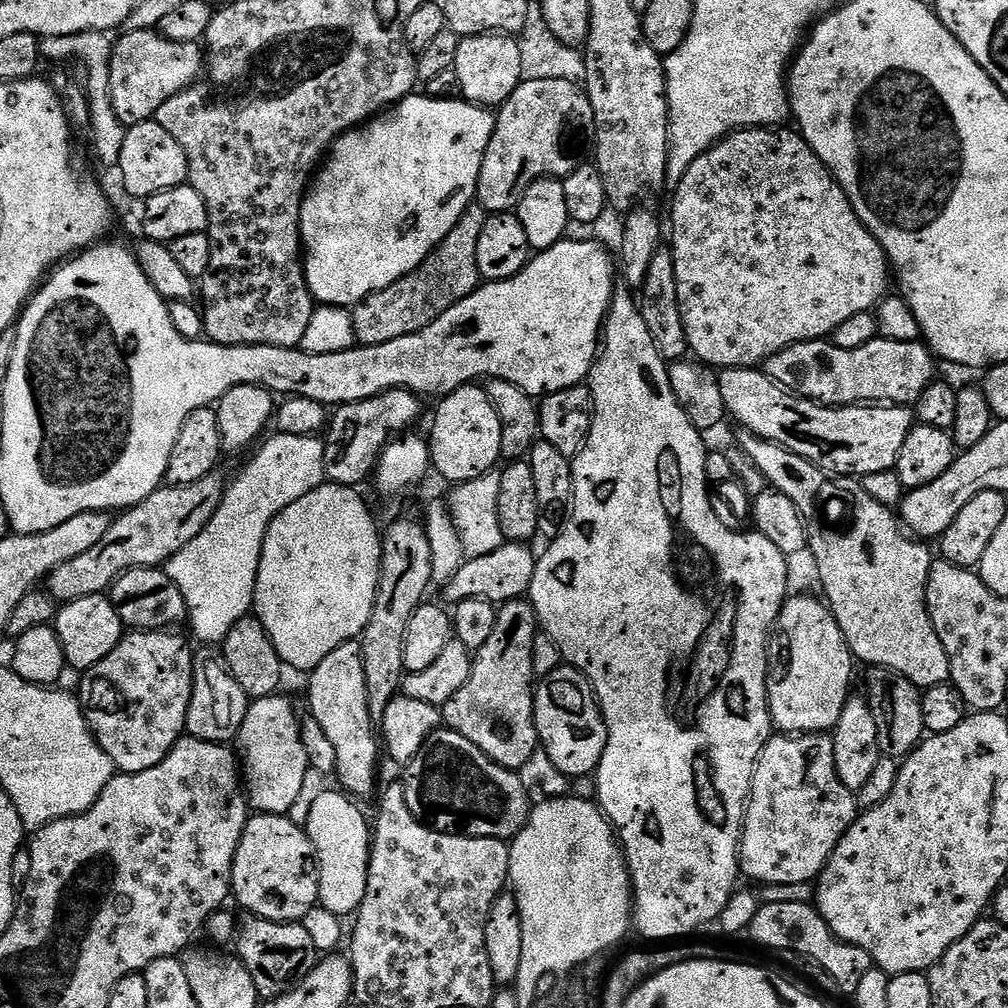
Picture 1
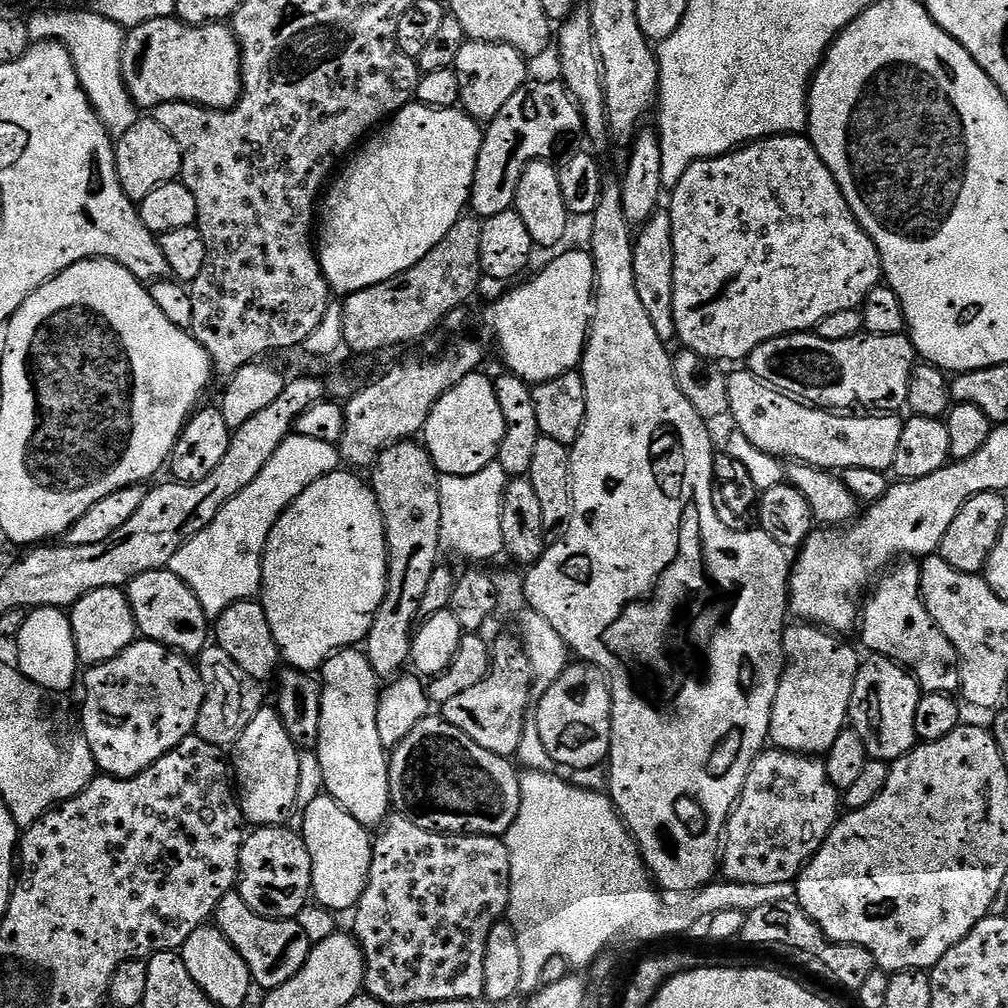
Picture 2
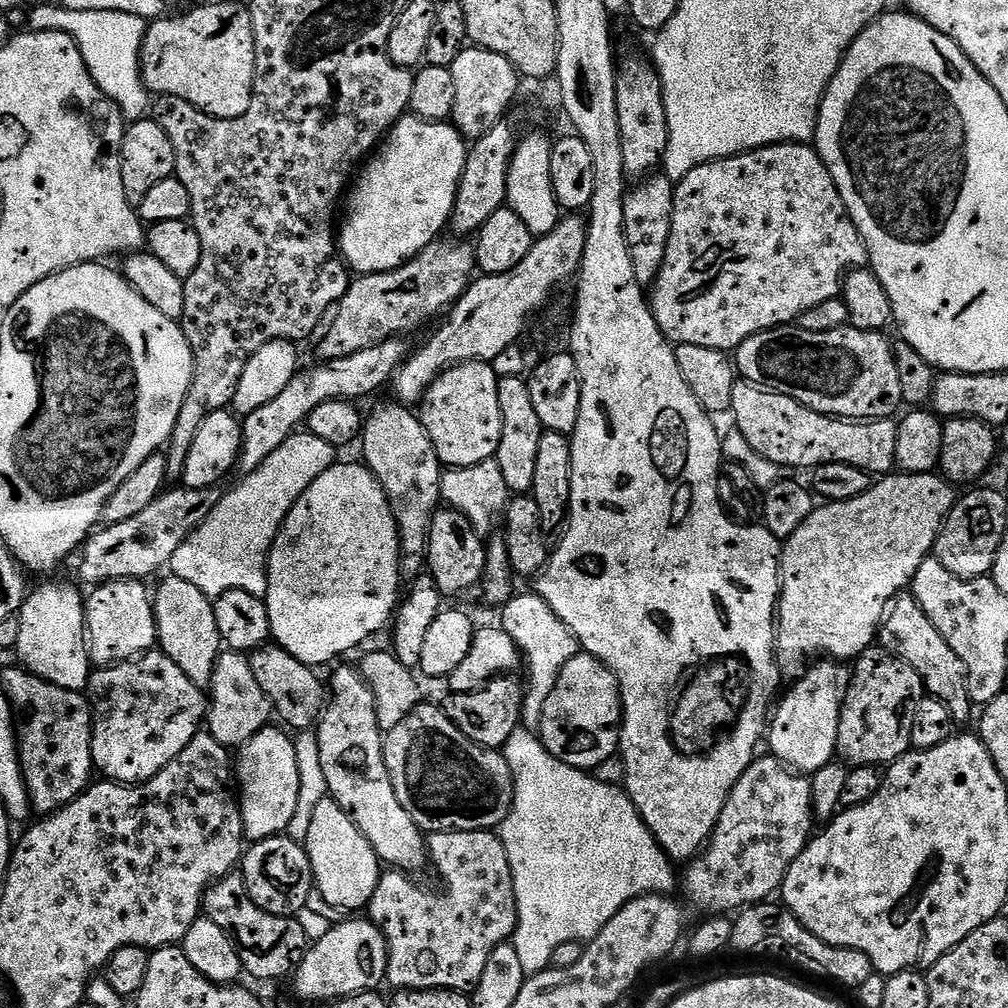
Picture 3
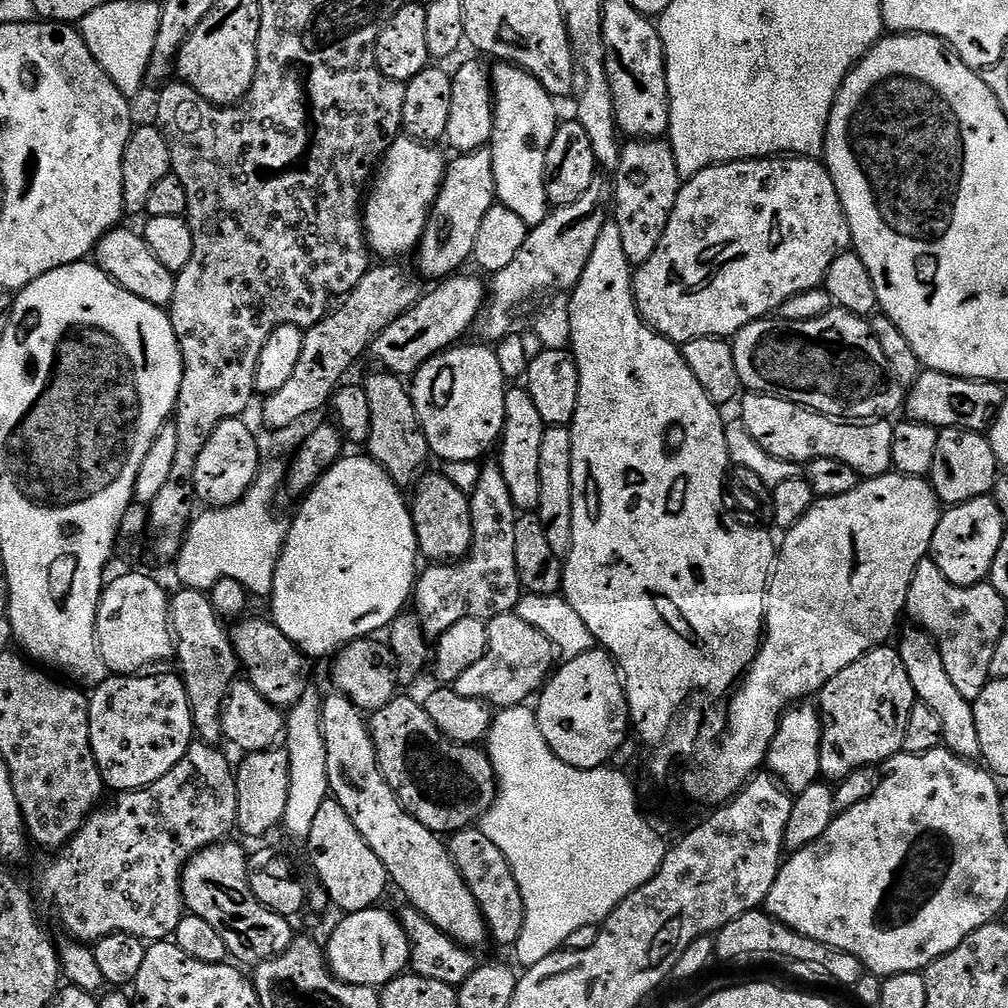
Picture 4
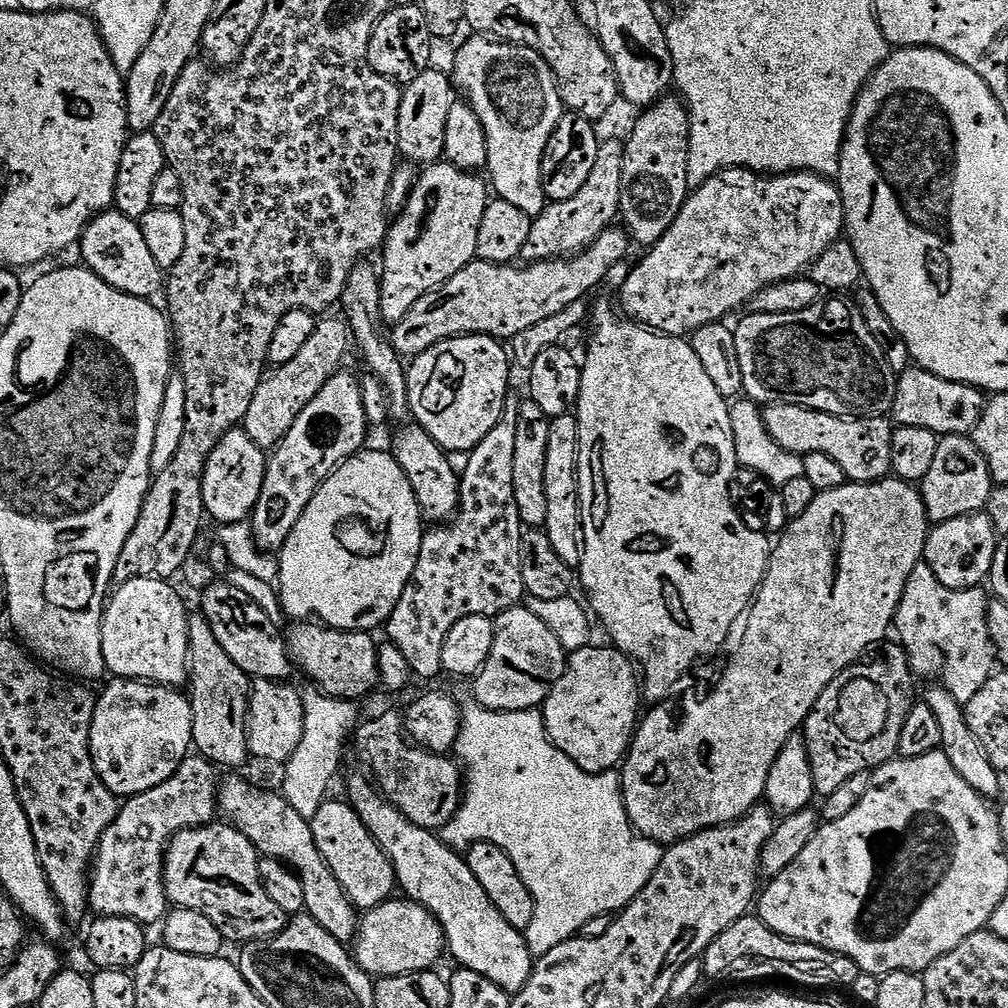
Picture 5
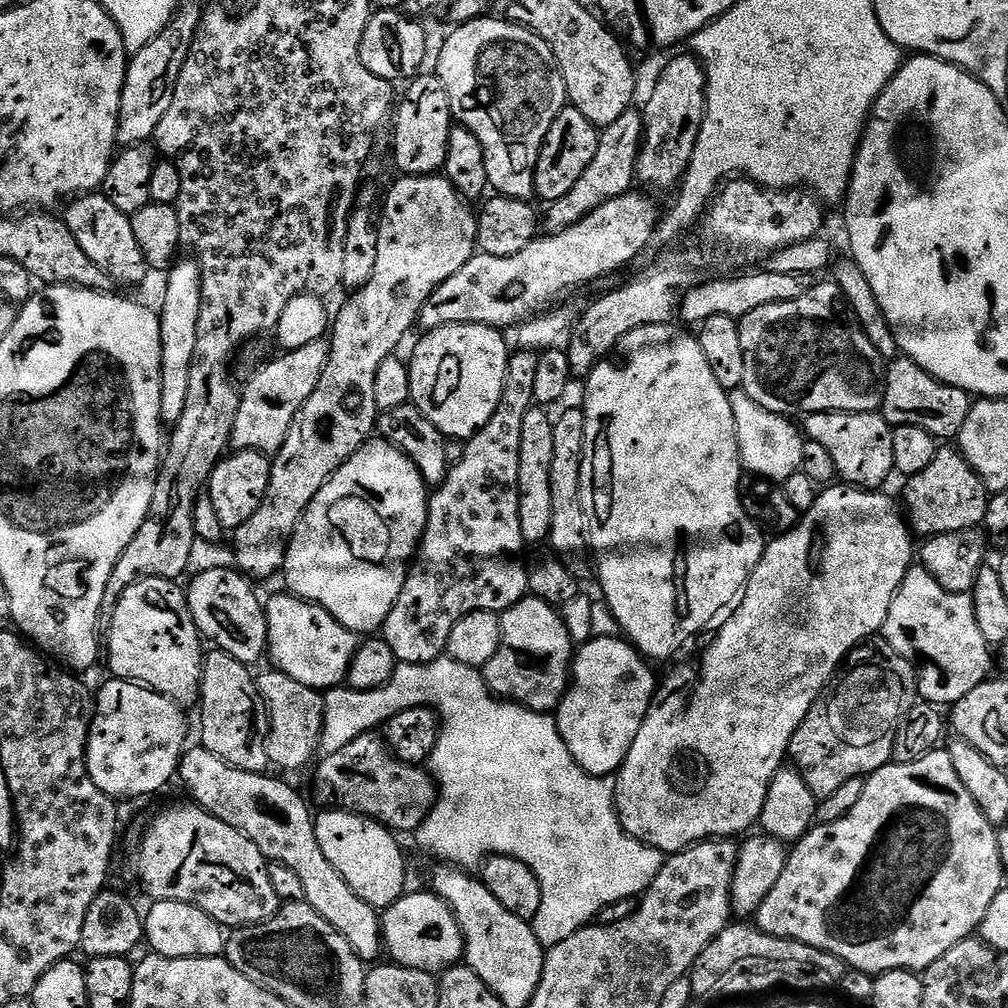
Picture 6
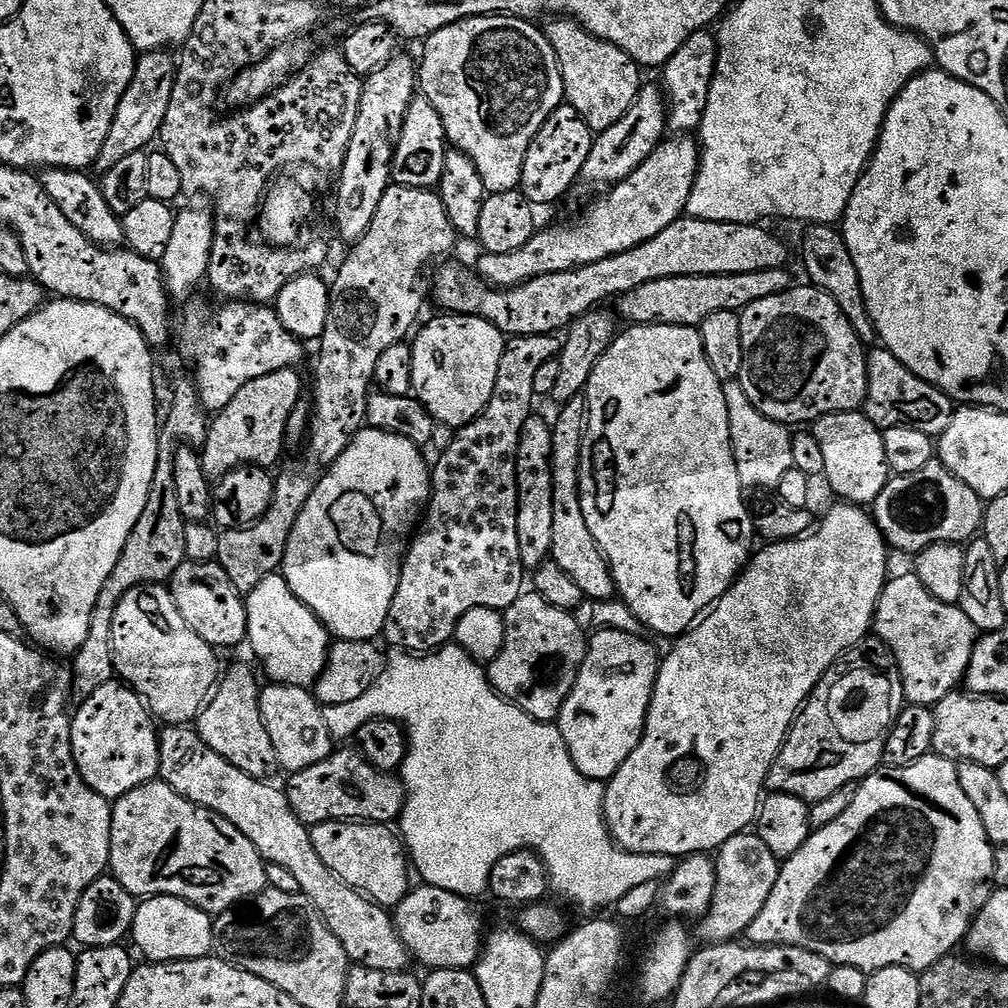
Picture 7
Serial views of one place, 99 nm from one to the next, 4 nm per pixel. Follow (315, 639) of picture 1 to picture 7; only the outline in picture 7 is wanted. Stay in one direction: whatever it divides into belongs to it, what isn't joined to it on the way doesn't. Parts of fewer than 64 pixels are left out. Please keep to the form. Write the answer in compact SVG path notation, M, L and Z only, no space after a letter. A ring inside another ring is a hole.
M363 427L360 433L342 450L342 454L328 467L316 484L314 494L306 502L302 514L298 514L298 522L294 522L294 530L288 539L286 554L282 565L282 574L290 586L290 590L321 620L325 628L336 640L370 640L375 641L383 633L386 626L386 614L390 614L390 602L394 602L394 594L398 590L400 581L400 567L404 565L404 558L408 545L414 535L414 529L422 516L422 506L427 505L432 490L430 464L424 461L421 445L412 440L402 438L393 432L383 432L377 428Z

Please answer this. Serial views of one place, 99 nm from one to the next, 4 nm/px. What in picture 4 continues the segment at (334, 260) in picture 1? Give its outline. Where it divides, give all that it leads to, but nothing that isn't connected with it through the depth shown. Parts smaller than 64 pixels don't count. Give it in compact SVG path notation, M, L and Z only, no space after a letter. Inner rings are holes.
M404 134L392 143L384 155L362 208L364 235L375 255L377 252L380 256L388 256L384 258L396 258L392 256L411 253L419 245L432 204L440 192L440 183L444 180L446 156L438 149Z

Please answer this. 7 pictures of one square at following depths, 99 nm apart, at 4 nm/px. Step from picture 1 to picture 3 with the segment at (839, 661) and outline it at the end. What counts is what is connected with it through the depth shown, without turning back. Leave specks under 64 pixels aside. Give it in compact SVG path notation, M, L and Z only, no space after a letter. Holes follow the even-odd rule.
M836 662L813 663L771 713L766 744L772 747L769 748L771 755L797 773L811 774L822 770L822 766L833 763L837 755L842 685L846 680L846 672L840 668L843 667Z

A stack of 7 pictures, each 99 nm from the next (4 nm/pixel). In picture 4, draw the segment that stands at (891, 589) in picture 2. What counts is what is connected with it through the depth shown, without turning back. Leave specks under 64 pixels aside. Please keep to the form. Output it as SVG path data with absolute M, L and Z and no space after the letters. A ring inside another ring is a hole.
M908 626L908 629L904 633L902 632L899 633L899 636L901 636L900 644L898 643L902 666L906 666L906 674L910 674L910 686L914 686L914 694L917 701L930 706L930 710L934 710L934 714L938 714L938 718L942 722L943 747L947 748L960 760L979 761L982 757L982 745L978 743L978 726L974 726L972 701L962 698L962 694L958 694L958 689L954 686L954 682L950 682L950 674L946 674L946 666L942 666L942 654L939 646L923 628Z

